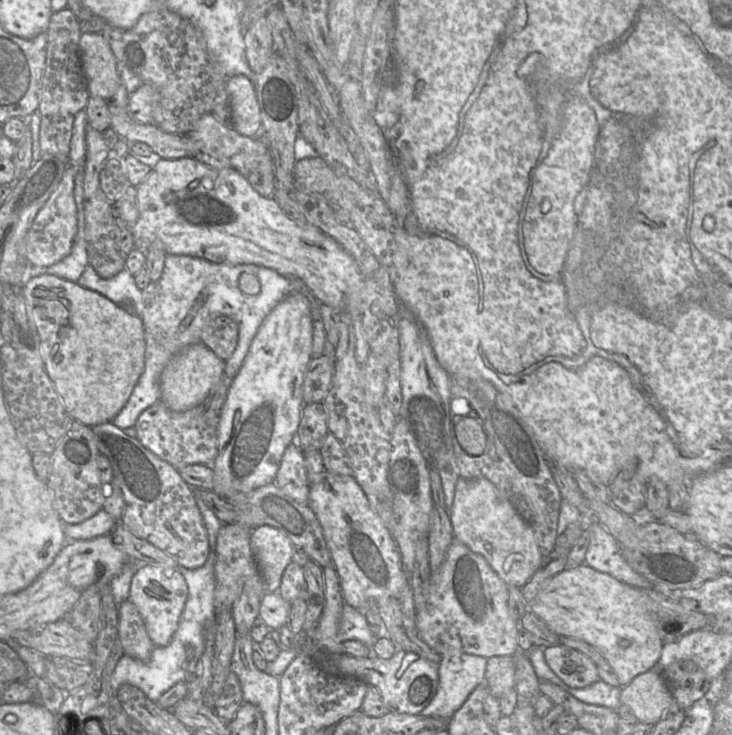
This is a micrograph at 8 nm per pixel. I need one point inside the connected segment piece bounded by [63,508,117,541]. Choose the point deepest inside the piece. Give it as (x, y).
(102, 523)

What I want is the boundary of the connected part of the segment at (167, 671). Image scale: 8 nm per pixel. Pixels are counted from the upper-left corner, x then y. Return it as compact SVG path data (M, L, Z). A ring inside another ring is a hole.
M210 550L205 564L197 569L188 569L179 566L188 587L188 596L179 625L170 643L167 646L155 646L150 660L143 662L127 654L123 654L116 664L110 679L112 697L122 684L131 684L141 689L145 695L156 702L161 695L179 682L183 682L193 673L187 670L187 664L193 654L199 655L202 650L202 640L210 626L216 623L216 609L214 603L216 551Z

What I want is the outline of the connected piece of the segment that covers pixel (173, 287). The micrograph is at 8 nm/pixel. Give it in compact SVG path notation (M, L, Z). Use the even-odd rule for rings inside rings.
M167 254L165 257L163 271L158 279L161 287L160 301L153 306L143 304L141 290L136 286L133 275L125 268L115 276L104 279L88 264L77 282L82 287L97 291L128 309L139 318L142 325L143 365L127 402L111 420L111 423L122 430L133 427L140 413L160 400L161 371L179 350L201 342L201 332L210 314L225 314L232 318L238 327L237 345L232 355L224 361L224 377L232 382L243 364L251 341L270 311L290 294L301 293L308 300L309 295L312 295L301 280L282 276L263 265L211 262L201 257L174 254ZM242 272L256 276L260 284L257 294L247 294L240 290L238 278Z

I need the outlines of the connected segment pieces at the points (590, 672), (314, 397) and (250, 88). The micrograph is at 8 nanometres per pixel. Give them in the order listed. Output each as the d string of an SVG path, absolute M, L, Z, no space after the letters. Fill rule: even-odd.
M558 644L544 648L544 656L552 671L571 688L584 688L600 679L597 665L575 649Z
M325 354L312 355L307 363L301 383L303 403L322 402L331 385L334 361Z
M244 75L228 77L225 89L229 97L229 124L241 135L258 137L261 117L254 84Z

